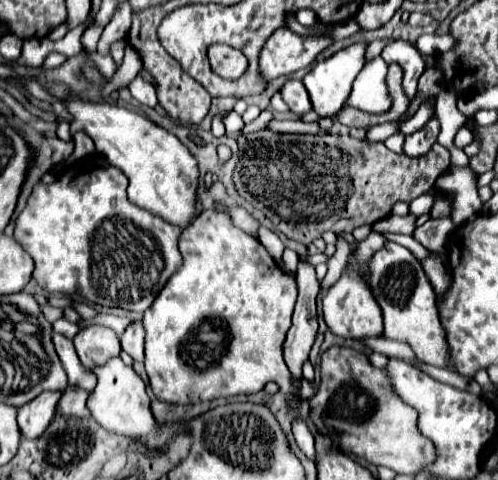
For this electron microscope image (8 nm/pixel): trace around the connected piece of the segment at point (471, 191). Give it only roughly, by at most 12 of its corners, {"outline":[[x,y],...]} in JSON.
{"outline":[[449,167],[435,183],[453,195],[453,223],[477,217],[481,199],[469,167]]}

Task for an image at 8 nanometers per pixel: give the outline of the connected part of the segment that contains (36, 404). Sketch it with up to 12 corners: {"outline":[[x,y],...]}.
{"outline":[[41,393],[21,405],[23,437],[35,439],[55,415],[61,393]]}

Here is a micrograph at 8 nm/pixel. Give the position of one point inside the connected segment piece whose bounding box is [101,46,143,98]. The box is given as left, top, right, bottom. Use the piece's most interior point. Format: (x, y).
(132, 64)

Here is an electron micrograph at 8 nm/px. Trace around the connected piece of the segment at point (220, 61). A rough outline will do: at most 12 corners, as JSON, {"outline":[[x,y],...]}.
{"outline":[[229,45],[207,49],[211,69],[237,79],[247,69],[245,55]]}

